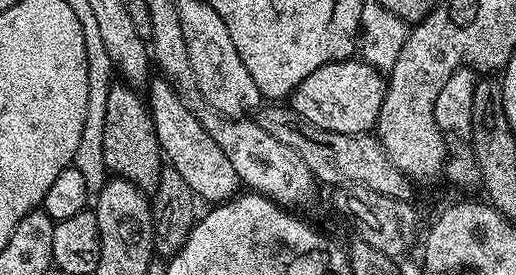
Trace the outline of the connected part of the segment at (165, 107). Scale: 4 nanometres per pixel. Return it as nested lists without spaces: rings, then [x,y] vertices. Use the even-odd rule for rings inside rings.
[[[157,75],[148,82],[147,104],[153,114],[153,126],[157,142],[161,145],[164,160],[183,175],[187,187],[191,187],[194,198],[201,197],[208,203],[224,203],[239,193],[239,182],[235,175],[235,167],[231,167],[231,159],[223,155],[223,147],[211,139],[211,135],[203,127],[200,116],[189,110],[186,98],[178,93],[168,79]]]

